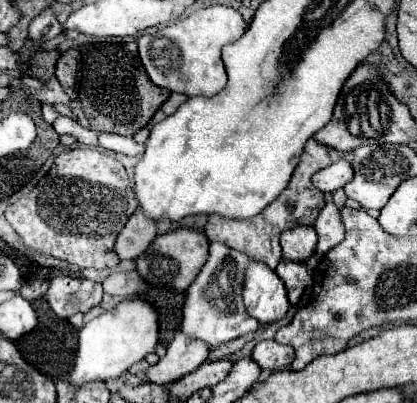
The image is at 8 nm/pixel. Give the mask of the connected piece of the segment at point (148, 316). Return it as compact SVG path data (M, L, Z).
M128 299L118 307L104 311L102 315L88 321L78 333L78 351L74 369L68 375L72 387L82 387L94 381L116 379L126 373L134 363L142 361L156 349L158 343L158 313L144 299Z

